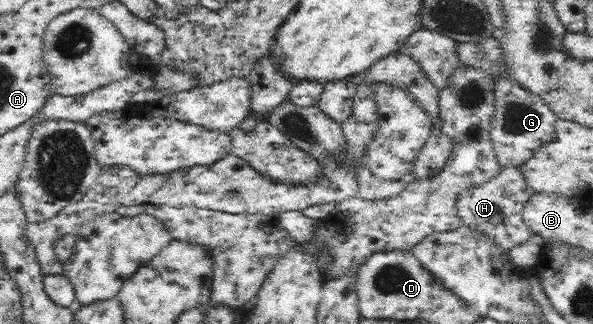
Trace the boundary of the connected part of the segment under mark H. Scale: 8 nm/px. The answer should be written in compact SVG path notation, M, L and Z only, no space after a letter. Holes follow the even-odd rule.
M521 165L517 167L501 167L489 181L477 184L479 187L464 187L454 192L452 196L451 209L455 223L467 225L473 230L483 231L483 233L493 236L497 244L509 251L510 246L525 240L535 240L528 235L528 230L522 215L526 203L537 193L535 188L527 182ZM459 193L459 195L457 195Z

